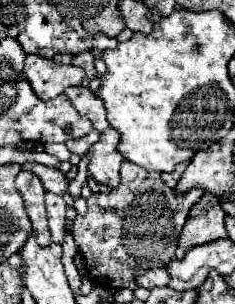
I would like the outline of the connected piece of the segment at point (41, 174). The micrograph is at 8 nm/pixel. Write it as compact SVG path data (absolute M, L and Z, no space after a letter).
M26 162L26 164L22 164L22 170L30 170L32 174L36 174L42 180L42 186L48 192L54 192L54 194L62 196L68 190L68 180L66 180L66 176L58 168L50 168L50 166Z

